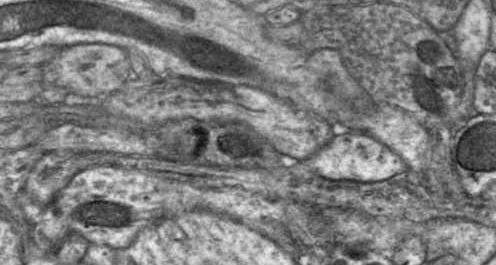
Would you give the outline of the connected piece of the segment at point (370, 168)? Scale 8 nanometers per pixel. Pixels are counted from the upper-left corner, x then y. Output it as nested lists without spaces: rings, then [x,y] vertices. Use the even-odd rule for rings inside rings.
[[[337,129],[332,140],[323,148],[304,161],[319,176],[330,180],[351,180],[358,182],[378,182],[389,179],[396,174],[404,172],[408,167],[403,159],[386,145],[365,132]]]

